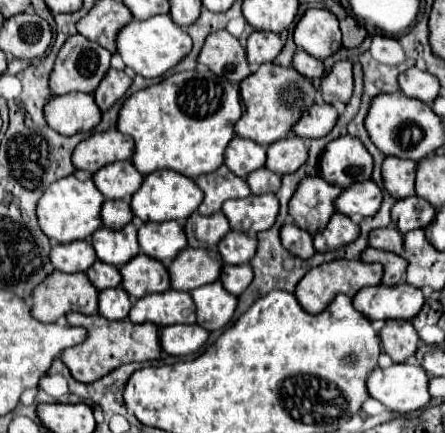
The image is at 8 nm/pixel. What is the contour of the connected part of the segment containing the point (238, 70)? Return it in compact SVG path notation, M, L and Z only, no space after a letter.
M227 30L215 32L205 40L199 62L217 72L217 76L233 80L233 84L239 84L251 74L249 62L245 58L245 48Z

